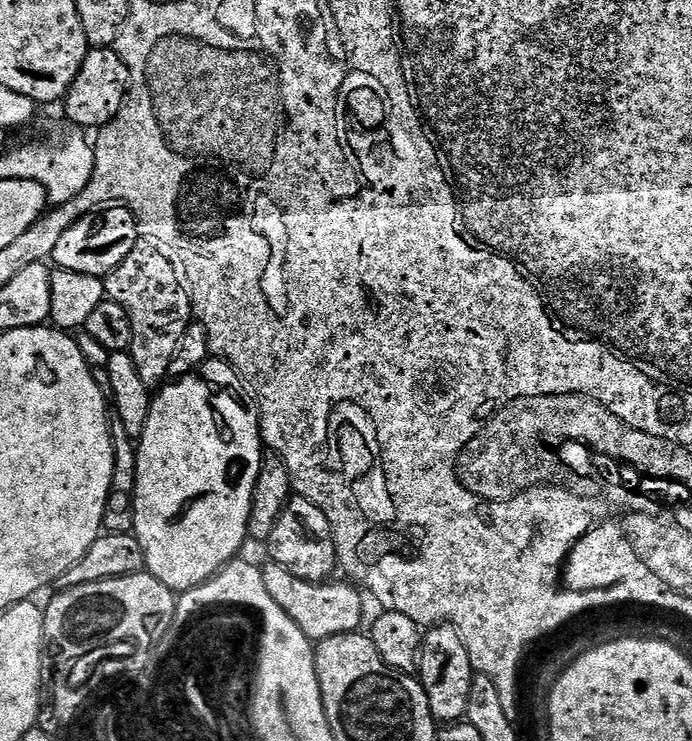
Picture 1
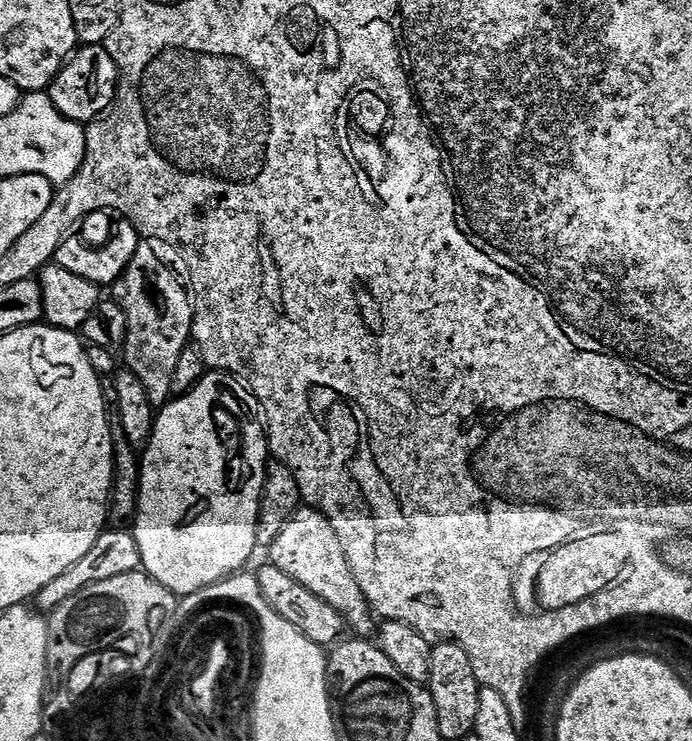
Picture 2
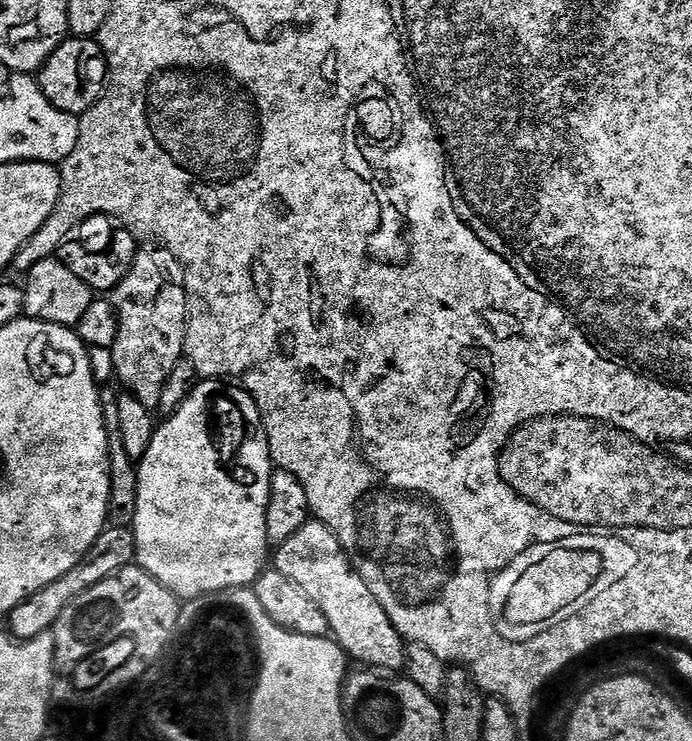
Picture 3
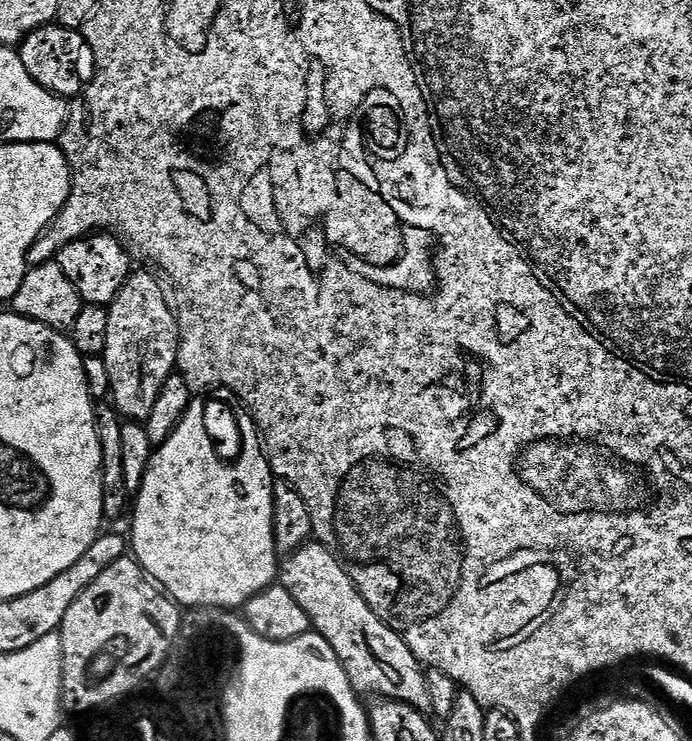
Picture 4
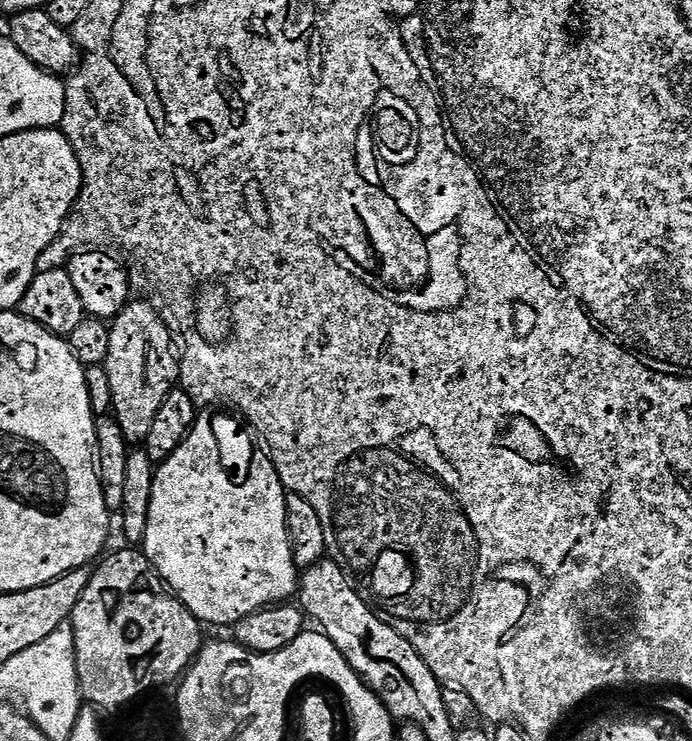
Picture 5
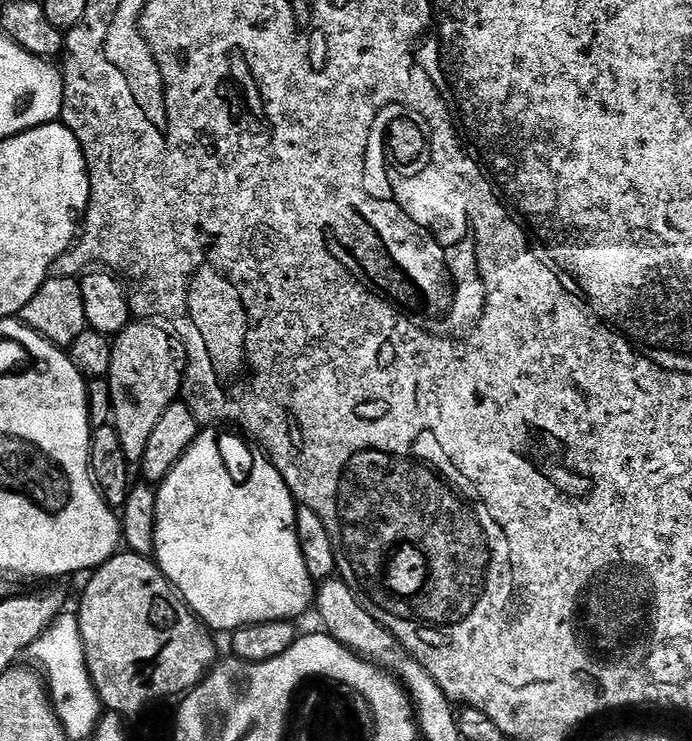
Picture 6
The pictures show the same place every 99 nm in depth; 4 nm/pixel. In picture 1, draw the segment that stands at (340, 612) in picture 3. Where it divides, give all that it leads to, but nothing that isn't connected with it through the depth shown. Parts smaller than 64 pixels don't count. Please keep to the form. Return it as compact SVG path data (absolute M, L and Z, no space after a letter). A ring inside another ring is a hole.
M303 498L289 500L274 530L268 535L266 547L271 563L286 566L290 574L302 578L311 584L327 581L328 576L338 568L338 555L336 552L336 535L332 533L332 523L314 502Z

